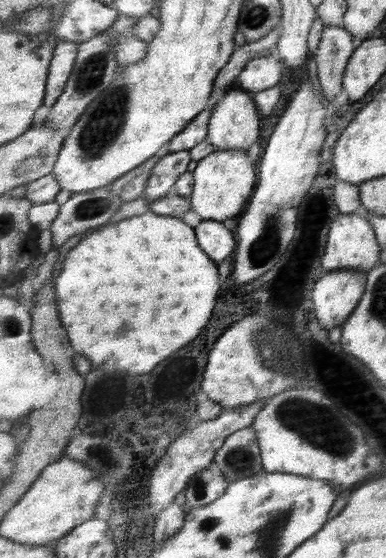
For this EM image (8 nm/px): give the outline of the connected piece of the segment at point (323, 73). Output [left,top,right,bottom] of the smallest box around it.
[313,25,357,103]

